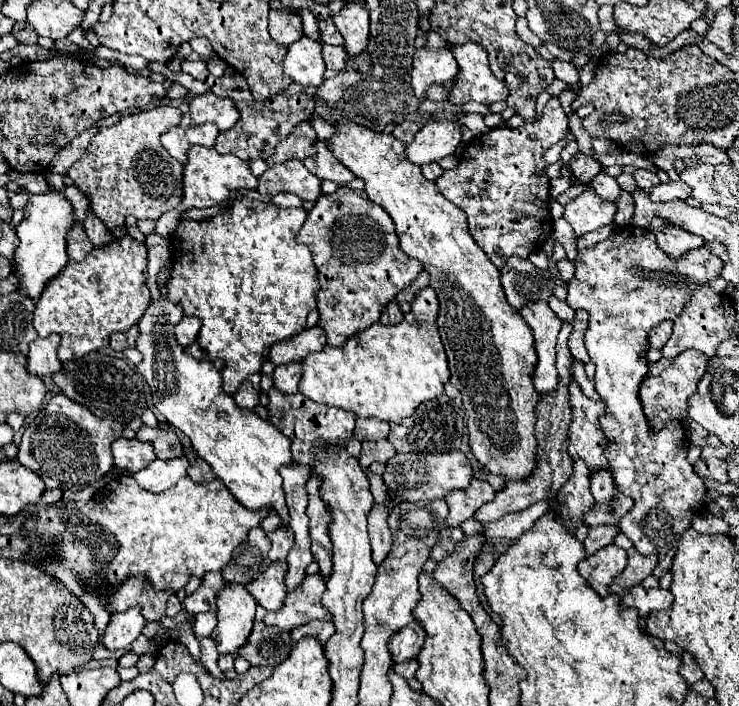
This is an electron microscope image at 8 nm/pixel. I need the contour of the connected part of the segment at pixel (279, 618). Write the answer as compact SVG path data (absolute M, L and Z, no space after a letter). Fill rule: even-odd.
M321 574L307 576L303 580L303 586L299 586L295 594L289 594L277 612L267 612L263 622L267 626L279 626L281 630L289 632L311 620L331 620L333 616L321 604L323 592L325 592L323 576Z

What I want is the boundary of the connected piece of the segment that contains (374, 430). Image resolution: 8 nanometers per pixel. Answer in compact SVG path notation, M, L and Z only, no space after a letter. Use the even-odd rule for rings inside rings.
M359 418L357 424L355 424L355 438L365 442L365 440L371 440L371 442L377 442L377 440L385 440L389 434L389 424L387 422L379 422L379 420L363 420Z

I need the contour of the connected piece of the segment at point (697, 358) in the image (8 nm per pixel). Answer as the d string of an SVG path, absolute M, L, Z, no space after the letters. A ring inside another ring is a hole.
M685 350L673 360L661 358L659 362L649 364L649 372L645 374L639 388L639 398L651 432L661 430L663 424L669 420L685 420L689 416L689 398L695 394L697 384L705 376L705 372L707 356L699 350Z

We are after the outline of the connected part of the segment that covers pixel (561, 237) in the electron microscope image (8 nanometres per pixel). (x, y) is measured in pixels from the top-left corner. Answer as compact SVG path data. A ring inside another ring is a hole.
M563 217L553 222L553 230L551 235L555 241L559 241L564 246L567 258L571 262L575 262L578 256L576 236L571 226Z

